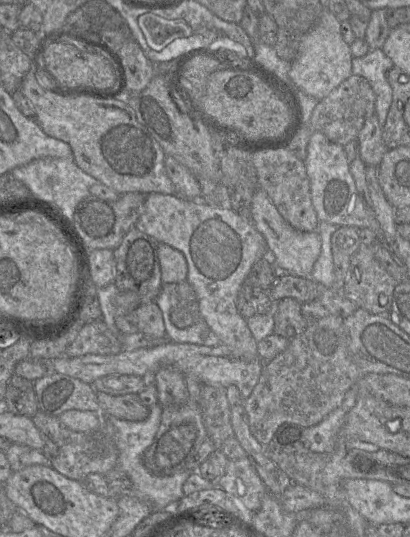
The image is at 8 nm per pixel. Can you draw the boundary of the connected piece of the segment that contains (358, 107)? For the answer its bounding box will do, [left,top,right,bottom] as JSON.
[309,75,376,146]

